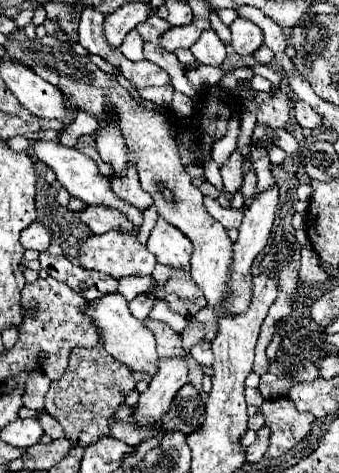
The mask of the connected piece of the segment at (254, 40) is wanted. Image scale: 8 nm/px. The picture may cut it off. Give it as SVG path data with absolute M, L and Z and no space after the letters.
M238 17L232 25L232 49L240 55L252 55L262 45L262 29L252 21Z

